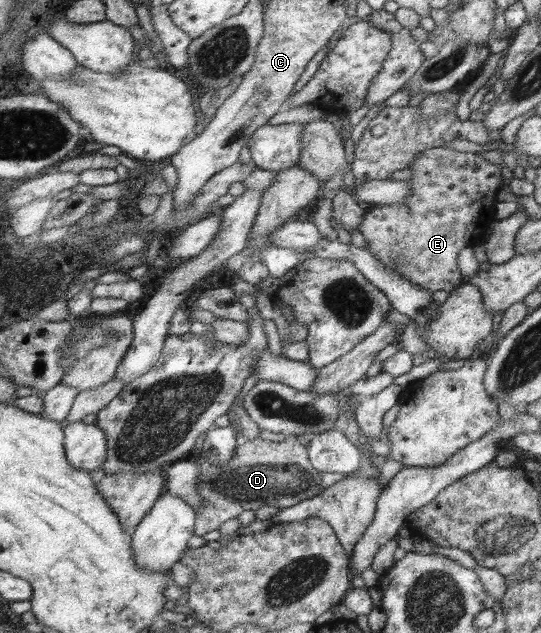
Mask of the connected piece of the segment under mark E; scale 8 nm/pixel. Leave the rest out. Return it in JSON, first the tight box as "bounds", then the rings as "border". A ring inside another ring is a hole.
{"bounds":[358,147,502,293],"border":[[[437,147],[430,149],[428,152],[421,153],[415,162],[409,165],[411,176],[408,178],[410,191],[405,195],[405,198],[398,203],[374,205],[371,210],[367,209],[364,212],[363,220],[358,224],[358,230],[363,234],[366,240],[366,249],[376,257],[379,262],[382,262],[389,268],[394,268],[413,284],[435,292],[435,290],[445,290],[445,292],[451,293],[459,285],[465,282],[464,276],[460,273],[460,267],[458,256],[460,250],[463,250],[466,246],[475,246],[487,236],[487,230],[490,230],[490,226],[495,218],[495,204],[497,202],[497,193],[501,188],[500,177],[502,176],[500,168],[494,165],[490,161],[484,160],[484,154],[472,154],[471,152],[457,152],[451,147]]]}

